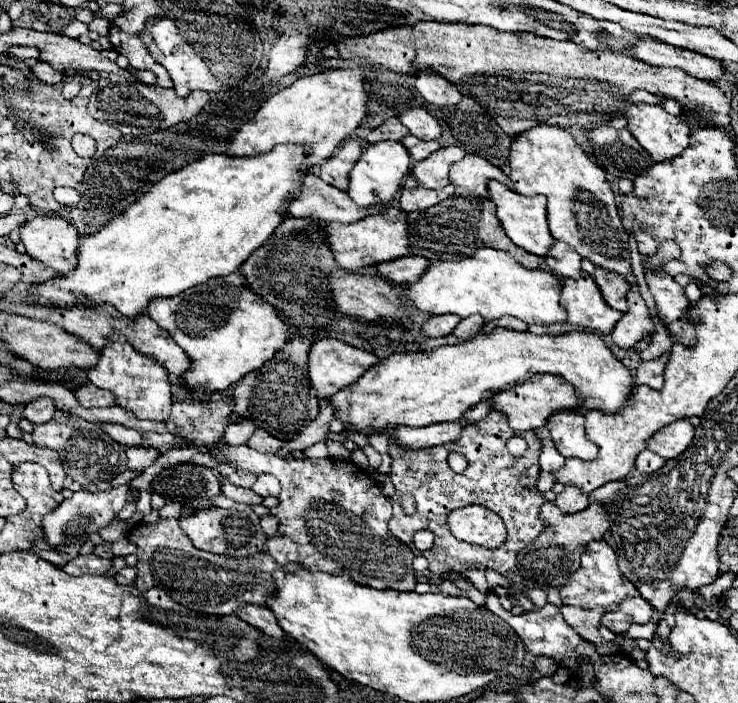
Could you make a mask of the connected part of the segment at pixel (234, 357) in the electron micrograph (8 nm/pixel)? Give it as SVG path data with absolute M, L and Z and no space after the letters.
M241 272L209 280L171 298L155 298L147 306L147 316L165 328L191 356L193 364L183 376L185 386L205 392L227 390L245 374L259 370L263 362L283 350L283 344L301 330L283 320L283 316L263 300L263 296L247 288Z

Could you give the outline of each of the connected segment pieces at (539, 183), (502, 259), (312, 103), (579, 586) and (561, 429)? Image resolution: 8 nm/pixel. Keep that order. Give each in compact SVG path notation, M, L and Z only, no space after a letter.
M539 124L513 136L509 148L509 166L511 166L511 182L515 192L519 194L543 194L547 196L547 220L549 230L555 240L569 244L573 250L581 254L581 258L591 260L595 266L613 270L625 276L631 284L627 294L629 310L615 324L611 332L611 340L619 348L633 348L641 338L655 330L651 314L639 294L637 280L631 272L629 258L629 234L625 232L619 214L615 194L611 192L609 182L605 180L605 172L587 156L587 152L575 142L571 132L553 124Z
M481 248L475 256L457 262L431 262L417 284L407 286L411 302L429 314L457 314L467 318L481 314L483 320L497 320L505 314L521 318L527 324L565 324L565 312L559 306L563 280L545 270L529 270L501 250Z
M335 68L313 76L303 76L291 86L273 94L251 118L239 128L227 154L233 156L253 156L259 152L269 152L275 144L301 144L311 146L311 156L303 168L317 166L321 160L329 158L335 148L347 140L357 126L367 118L369 94L365 90L365 72L361 68Z
M605 540L587 544L585 552L581 554L579 570L571 576L571 580L567 580L567 584L559 592L561 592L563 604L581 606L581 608L589 608L589 610L595 608L595 606L603 606L605 608L605 606L611 606L613 602L619 602L621 604L619 612L605 612L603 618L601 618L601 624L605 624L613 632L625 632L633 622L647 624L651 620L651 614L653 614L653 608L643 600L643 596L639 594L635 584L629 582L619 572L617 554L613 552L613 548Z
M559 410L547 420L547 428L563 456L577 456L581 460L597 458L597 446L585 436L585 418L579 410Z

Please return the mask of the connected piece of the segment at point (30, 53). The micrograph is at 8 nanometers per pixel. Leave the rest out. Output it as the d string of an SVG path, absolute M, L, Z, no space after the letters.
M11 46L9 54L15 58L21 58L21 60L37 60L41 52L39 52L39 48L33 48L33 46Z

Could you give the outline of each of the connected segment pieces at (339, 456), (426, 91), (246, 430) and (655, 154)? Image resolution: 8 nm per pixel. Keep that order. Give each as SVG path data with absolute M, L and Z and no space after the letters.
M327 439L325 443L328 448L329 457L337 460L349 459L350 452L340 442Z
M417 72L415 78L415 86L421 96L435 106L453 106L461 100L459 90L449 80L443 80L437 72Z
M239 420L239 422L229 424L229 426L225 428L223 438L225 438L227 444L239 446L239 444L245 444L245 442L253 436L255 430L257 430L257 426L255 426L251 420Z
M633 104L625 112L629 126L627 130L637 138L637 142L651 154L655 162L669 160L673 156L679 156L687 146L689 146L689 128L687 124L681 122L681 118L667 114L661 106L651 106L651 104Z

